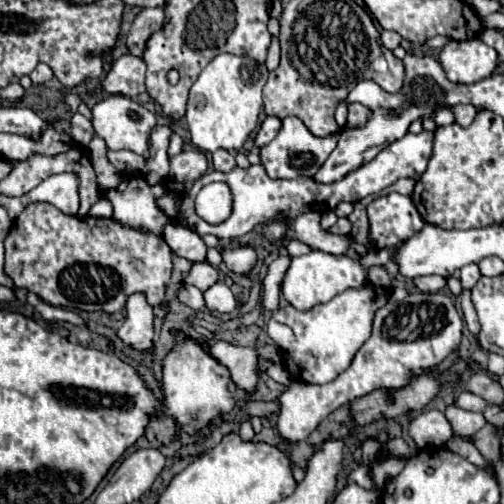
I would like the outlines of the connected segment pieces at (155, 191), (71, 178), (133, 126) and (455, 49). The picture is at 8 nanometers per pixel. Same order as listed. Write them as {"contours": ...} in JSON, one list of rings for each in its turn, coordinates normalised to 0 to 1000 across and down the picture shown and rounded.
{"contours":[[[[270,343],[270,347],[242,347],[234,371],[206,379],[206,395],[222,403],[222,419],[226,419],[226,423],[222,423],[222,435],[234,438],[238,446],[262,450],[262,454],[278,454],[278,458],[294,458],[294,462],[302,462],[302,466],[321,470],[325,450],[329,450],[341,435],[313,411],[310,395],[313,395],[317,387],[325,387],[325,383],[337,383],[337,387],[357,391],[357,387],[365,387],[365,379],[369,379],[369,367],[365,367],[365,363],[353,363],[353,359],[337,355],[337,351],[329,351],[329,355],[325,355],[321,363],[313,363],[313,367],[298,367],[278,343]]],[[[115,343],[87,355],[75,371],[63,375],[63,401],[91,399],[115,411],[131,427],[155,423],[155,363],[159,355],[147,343]]],[[[210,188],[202,200],[183,208],[183,248],[194,272],[210,280],[210,292],[222,300],[254,296],[274,308],[294,304],[298,296],[298,260],[310,252],[310,232],[302,220],[262,200],[250,188]]],[[[948,73],[929,81],[889,81],[869,121],[897,165],[944,165],[976,149],[984,137],[984,101]]]]}

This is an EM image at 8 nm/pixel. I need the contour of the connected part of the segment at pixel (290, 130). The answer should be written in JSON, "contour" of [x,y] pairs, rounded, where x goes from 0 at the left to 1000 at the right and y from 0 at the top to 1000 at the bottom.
{"contour":[[[567,232],[544,280],[536,280],[516,296],[516,319],[540,355],[583,355],[595,347],[623,351],[627,339],[647,319],[647,312],[659,304],[667,280],[671,280],[671,268],[623,272],[591,232]]]}

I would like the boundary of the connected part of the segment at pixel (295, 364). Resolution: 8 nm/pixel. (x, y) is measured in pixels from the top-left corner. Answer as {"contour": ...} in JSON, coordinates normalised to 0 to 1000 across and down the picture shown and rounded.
{"contour":[[[730,562],[718,573],[690,573],[667,585],[659,597],[619,609],[615,617],[591,617],[579,605],[548,613],[532,633],[528,653],[532,665],[552,681],[571,736],[601,736],[601,756],[639,764],[663,756],[663,748],[671,748],[671,740],[694,724],[702,700],[718,688],[726,669],[734,669],[742,621],[758,605],[766,605],[766,577]]]}

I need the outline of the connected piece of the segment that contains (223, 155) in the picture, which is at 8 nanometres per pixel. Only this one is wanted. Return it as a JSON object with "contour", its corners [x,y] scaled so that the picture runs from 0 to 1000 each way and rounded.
{"contour":[[[433,296],[425,308],[421,308],[421,323],[425,323],[425,335],[429,339],[440,339],[440,343],[452,343],[468,331],[468,319],[464,319],[464,304],[456,300],[444,300],[444,296]]]}

